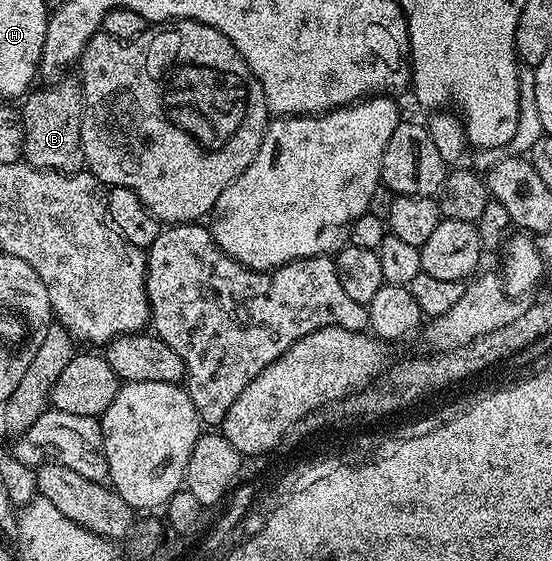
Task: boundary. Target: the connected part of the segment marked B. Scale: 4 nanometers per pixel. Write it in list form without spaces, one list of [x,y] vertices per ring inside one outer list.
[[[69,80],[39,88],[24,97],[25,108],[20,109],[25,126],[24,159],[35,168],[50,168],[52,172],[72,174],[85,164],[85,152],[81,148],[81,89]]]

